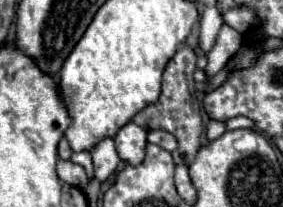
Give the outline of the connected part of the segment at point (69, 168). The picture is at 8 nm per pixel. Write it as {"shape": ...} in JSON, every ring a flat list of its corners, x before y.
{"shape":[[58,159,56,171,58,171,58,177,68,185,74,185,74,187,80,187,80,189,84,189,88,185,88,177,86,177,86,171,84,171,82,165]]}

